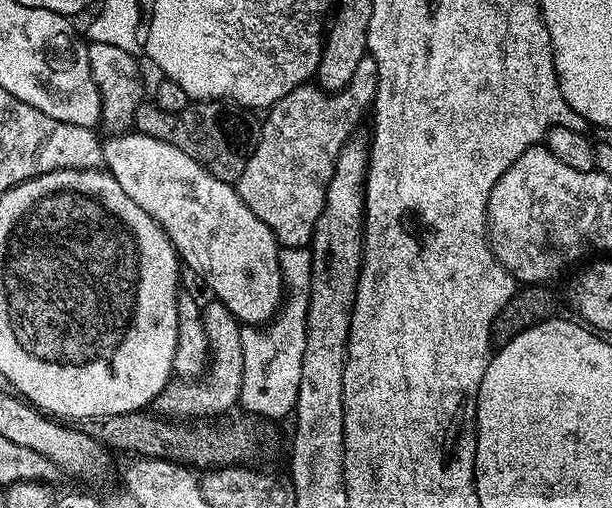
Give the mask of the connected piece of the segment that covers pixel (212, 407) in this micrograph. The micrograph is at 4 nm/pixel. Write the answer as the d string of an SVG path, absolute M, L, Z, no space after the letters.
M217 301L202 307L204 332L207 333L209 366L204 377L197 381L179 378L166 384L156 400L156 407L163 416L177 417L179 420L196 420L206 416L224 414L239 402L241 397L241 377L244 375L244 352L241 348L243 328L238 318L225 305Z

